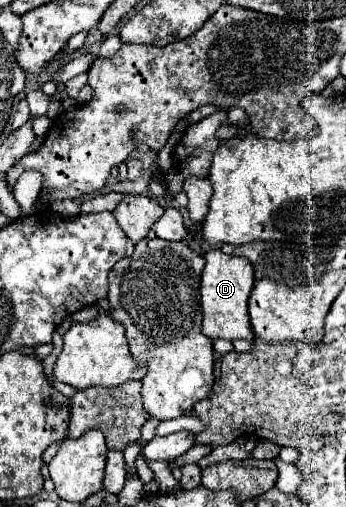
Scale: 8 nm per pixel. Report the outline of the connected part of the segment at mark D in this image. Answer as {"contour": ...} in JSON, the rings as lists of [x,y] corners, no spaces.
{"contour":[[[209,250],[205,254],[205,268],[201,274],[201,308],[203,308],[203,328],[201,332],[209,338],[225,340],[251,340],[253,328],[247,314],[247,298],[253,288],[253,268],[251,262],[239,256],[227,256],[221,250]]]}

